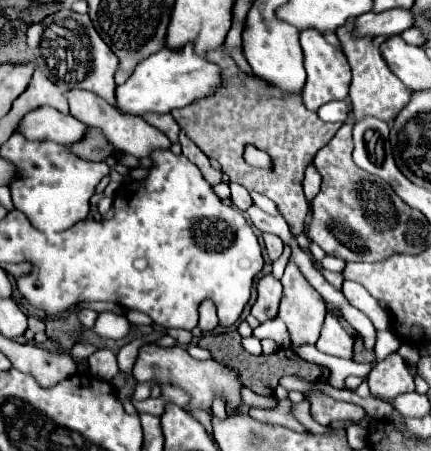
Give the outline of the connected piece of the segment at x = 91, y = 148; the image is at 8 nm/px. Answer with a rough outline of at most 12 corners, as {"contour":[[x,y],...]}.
{"contour":[[99,129],[69,145],[81,159],[103,161],[113,153]]}

